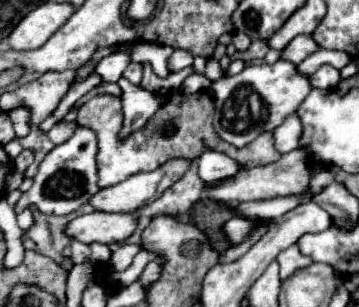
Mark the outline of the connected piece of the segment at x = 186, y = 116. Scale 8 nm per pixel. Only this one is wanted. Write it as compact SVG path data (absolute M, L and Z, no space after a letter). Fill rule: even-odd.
M199 91L195 95L171 93L171 99L149 119L149 123L141 131L133 133L133 137L127 137L125 141L117 141L117 129L121 127L121 101L117 97L99 95L89 99L77 111L75 123L87 129L93 129L97 135L97 185L99 187L111 187L127 179L129 175L135 175L141 171L155 171L167 161L177 157L195 159L201 155L205 145L229 155L241 167L247 167L247 169L269 165L281 157L281 153L273 149L273 137L269 137L269 133L261 133L255 141L251 141L241 149L223 141L213 129L213 111L215 109L211 109L211 95L207 91Z

